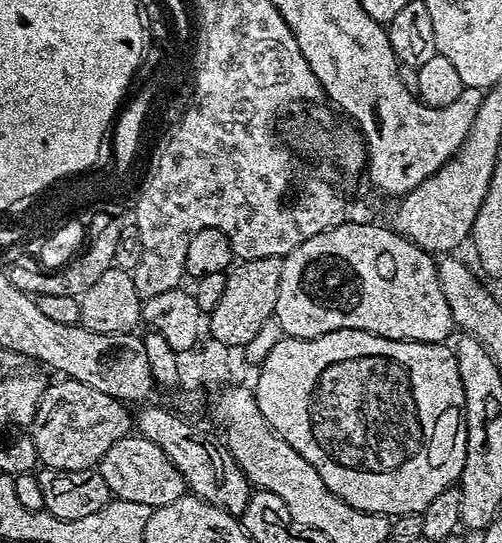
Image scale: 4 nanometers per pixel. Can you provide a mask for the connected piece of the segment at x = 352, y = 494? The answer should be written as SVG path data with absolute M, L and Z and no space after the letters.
M334 330L330 334L322 334L313 340L303 340L293 336L285 336L266 354L266 358L258 365L256 384L254 391L258 410L262 410L262 418L266 418L274 431L314 470L318 470L318 478L326 482L326 486L342 502L354 506L363 512L377 512L389 518L402 514L424 513L426 506L442 494L442 490L453 487L459 481L462 474L462 466L466 462L466 422L464 421L464 391L462 390L462 374L458 374L458 362L456 353L447 343L423 344L422 342L410 342L409 340L391 340L375 336L362 330Z

